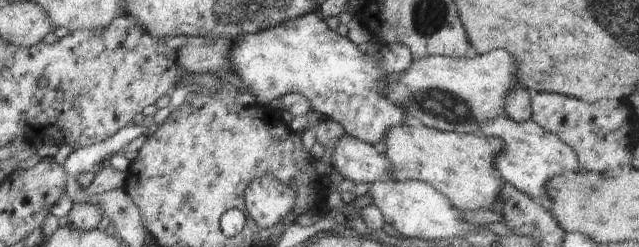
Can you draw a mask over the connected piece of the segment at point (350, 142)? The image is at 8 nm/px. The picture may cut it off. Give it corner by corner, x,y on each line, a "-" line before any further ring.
347,133
334,142
330,164
341,174
341,178
354,184
393,180
387,159
378,148

